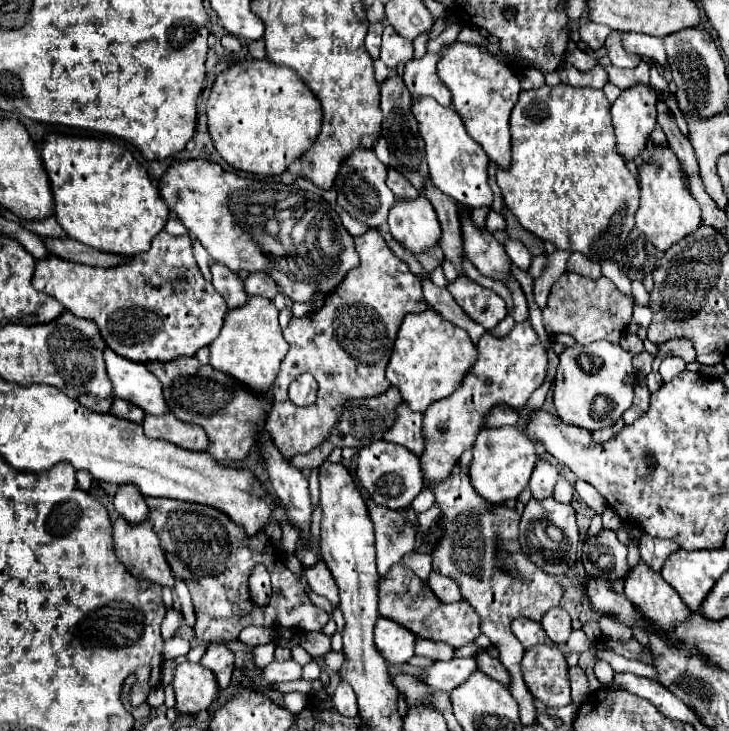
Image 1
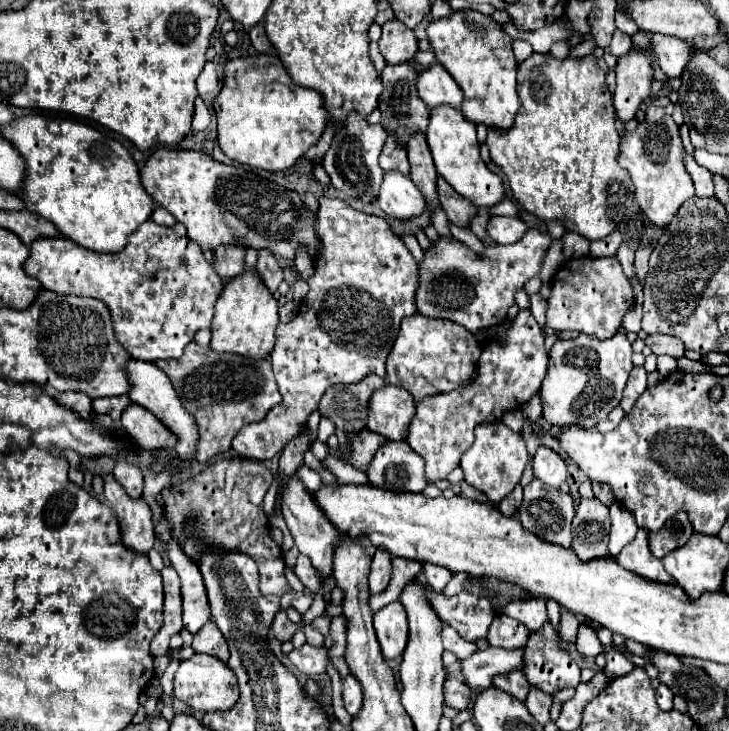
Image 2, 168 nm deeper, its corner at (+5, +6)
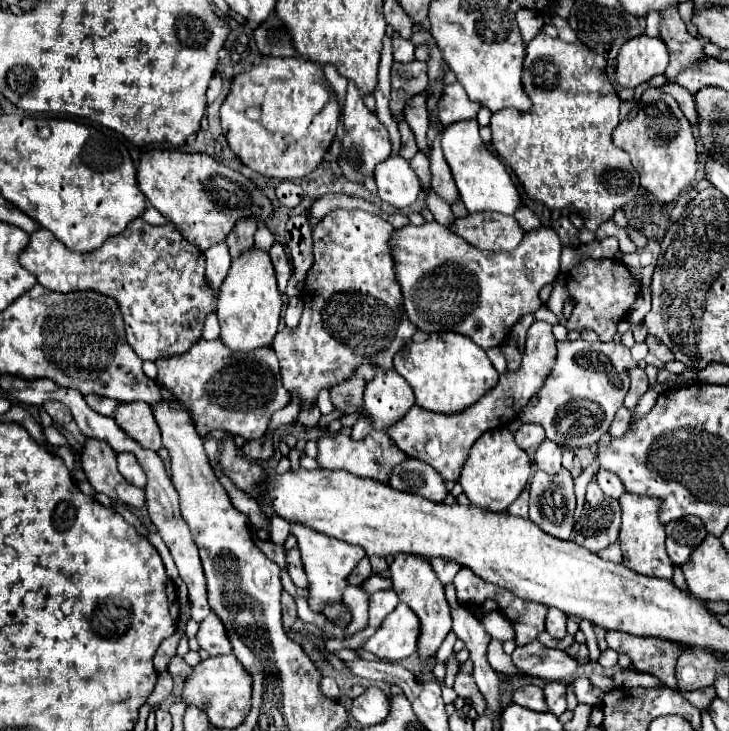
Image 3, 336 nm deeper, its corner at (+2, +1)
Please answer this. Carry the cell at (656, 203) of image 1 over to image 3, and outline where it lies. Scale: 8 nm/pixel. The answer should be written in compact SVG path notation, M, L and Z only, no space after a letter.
M649 88L643 92L641 102L637 104L639 112L633 120L623 120L617 130L613 132L613 142L621 150L625 150L631 156L631 164L641 176L641 186L661 204L671 204L687 186L693 184L695 172L697 172L697 162L699 162L699 152L697 152L697 140L693 136L693 128L689 120L683 116L677 100L673 96L667 96L659 88Z

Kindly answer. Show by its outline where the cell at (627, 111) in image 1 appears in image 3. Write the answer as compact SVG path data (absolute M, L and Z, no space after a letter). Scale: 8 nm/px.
M645 34L625 42L617 56L615 76L617 82L625 88L637 88L639 84L649 82L653 76L665 72L669 62L665 44L655 36L649 38Z

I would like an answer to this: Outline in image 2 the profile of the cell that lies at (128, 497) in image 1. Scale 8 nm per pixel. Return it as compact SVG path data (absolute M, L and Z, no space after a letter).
M118 459L116 467L112 471L112 475L118 479L118 483L128 491L130 497L142 497L142 487L144 487L144 475L138 469L138 465L126 461L126 459Z

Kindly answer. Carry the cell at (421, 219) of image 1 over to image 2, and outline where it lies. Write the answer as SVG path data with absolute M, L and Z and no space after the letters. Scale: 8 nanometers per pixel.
M384 173L384 181L378 193L378 205L392 217L412 219L424 211L424 195L412 183L410 175Z

